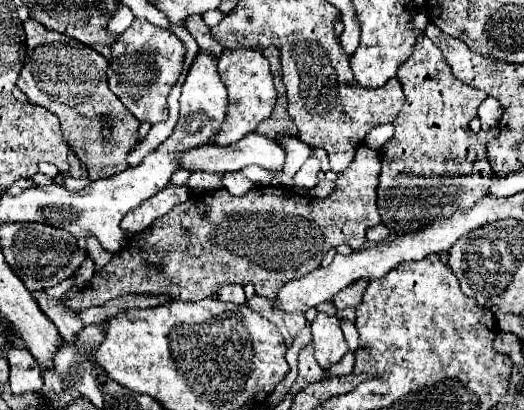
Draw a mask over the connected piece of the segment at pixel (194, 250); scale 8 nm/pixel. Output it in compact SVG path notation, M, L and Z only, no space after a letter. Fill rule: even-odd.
M360 145L348 169L338 173L338 189L326 199L304 199L292 189L288 191L288 187L278 185L254 185L242 197L226 189L202 195L192 193L184 205L180 203L146 231L134 235L66 305L78 313L129 293L200 301L216 295L226 283L252 283L256 295L274 301L280 287L288 281L320 267L328 249L338 245L360 249L364 245L366 229L380 223L376 207L378 175L380 153ZM200 201L208 207L206 213L198 211L196 205Z

